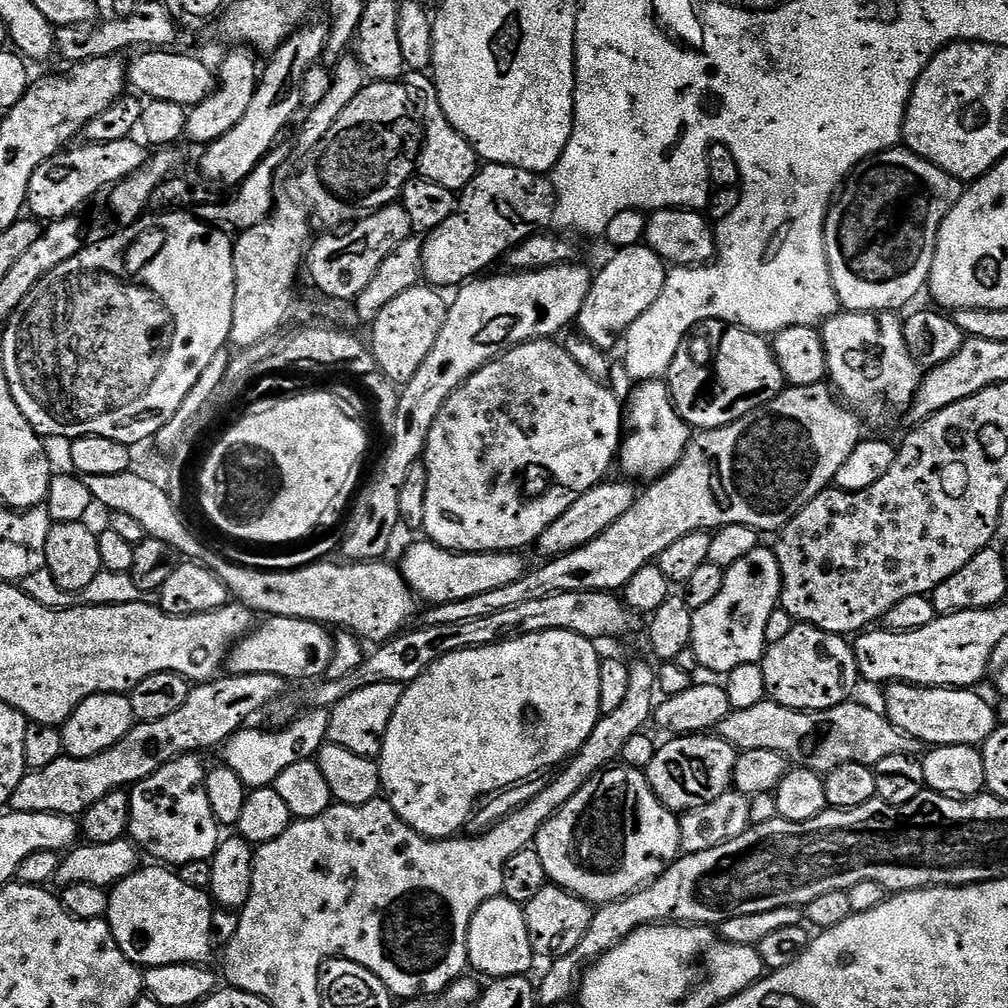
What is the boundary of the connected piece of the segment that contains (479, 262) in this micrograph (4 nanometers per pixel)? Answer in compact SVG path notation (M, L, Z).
M485 163L463 189L458 211L442 226L427 233L424 245L423 279L437 289L455 289L479 277L496 259L513 246L541 231L540 224L551 221L556 207L556 191L547 175L515 168L509 164Z

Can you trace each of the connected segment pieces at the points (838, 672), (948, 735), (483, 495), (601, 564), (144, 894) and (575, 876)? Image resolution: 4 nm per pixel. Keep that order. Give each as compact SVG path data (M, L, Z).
M797 623L782 642L768 644L759 663L767 699L799 712L830 710L849 703L861 674L856 665L856 649L844 640L847 639L835 632Z
M889 684L883 711L890 722L924 746L983 746L998 727L998 712L967 688L934 688L922 684Z
M555 339L531 340L520 344L516 348L509 348L501 356L484 364L473 376L466 378L462 386L446 398L438 418L434 418L434 426L430 430L430 438L424 447L422 469L428 477L424 480L424 532L423 535L440 548L451 552L515 552L524 550L524 547L535 545L537 538L544 533L546 526L554 522L586 490L595 484L601 483L609 475L608 467L613 467L620 451L622 439L622 401L612 393L607 383L595 380L570 354L565 350L563 343Z
M827 383L785 387L778 398L738 418L733 424L728 424L725 428L697 431L675 468L671 468L660 479L651 481L645 487L648 489L645 492L643 489L637 495L630 510L626 510L626 514L622 514L622 518L618 518L614 526L598 534L598 538L594 538L586 546L564 556L545 559L541 568L536 568L533 572L532 569L525 571L518 582L510 582L510 586L486 590L486 594L474 594L474 598L462 598L452 600L449 604L429 607L429 612L422 620L423 627L487 618L489 614L498 614L498 610L510 610L510 606L522 606L522 602L534 602L534 598L546 598L559 592L615 593L625 588L630 578L638 574L638 570L659 558L662 550L670 546L670 542L678 542L682 534L726 526L750 526L761 534L779 533L819 492L835 481L842 462L846 462L846 458L854 454L854 446L858 446L862 439L859 419L861 417L847 403L841 402Z
M141 867L108 892L106 919L122 954L137 966L153 968L171 964L198 964L212 952L214 901L203 888L186 886L171 867Z
M609 766L598 773L558 814L538 830L534 841L538 858L546 866L549 881L557 888L564 888L581 896L593 906L609 904L638 892L646 884L659 878L682 852L680 821L677 813L670 811L654 794L647 775L639 768Z

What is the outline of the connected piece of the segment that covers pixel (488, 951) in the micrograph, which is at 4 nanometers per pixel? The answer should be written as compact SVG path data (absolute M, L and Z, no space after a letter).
M501 894L482 902L470 918L468 931L468 963L477 968L482 975L497 980L531 973L534 953L530 946L530 934L526 926L524 909L507 896Z

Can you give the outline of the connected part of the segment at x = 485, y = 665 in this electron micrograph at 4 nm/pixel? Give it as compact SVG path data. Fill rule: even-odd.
M550 630L535 632L529 636L518 636L511 640L503 640L500 644L491 644L485 648L467 648L461 652L452 652L442 657L437 664L432 664L423 674L407 685L402 694L402 702L398 702L398 710L394 710L394 718L390 718L390 726L384 735L384 745L378 757L380 766L380 782L390 807L396 811L398 818L406 822L418 834L430 840L446 840L457 835L456 832L468 820L472 807L479 796L488 796L499 788L512 788L523 780L531 778L535 772L543 768L555 769L576 755L590 738L594 726L601 718L600 699L598 698L598 674L600 673L601 653L596 653L597 645L576 632Z

